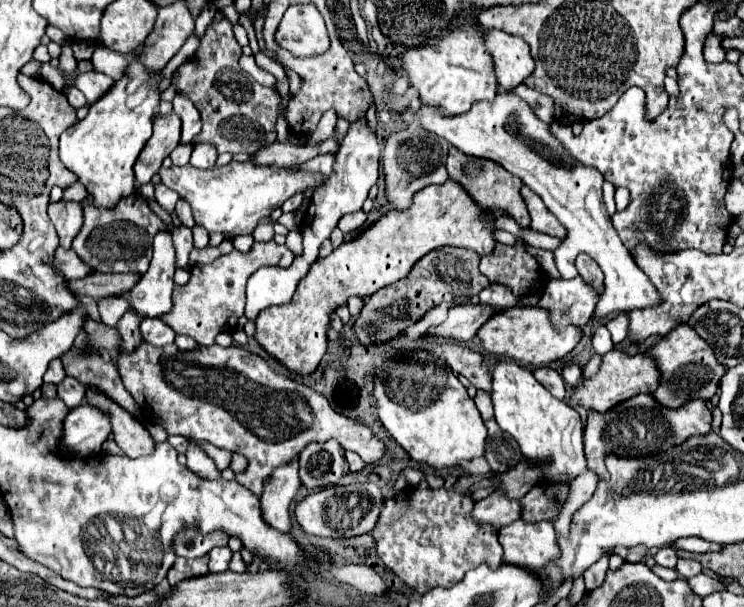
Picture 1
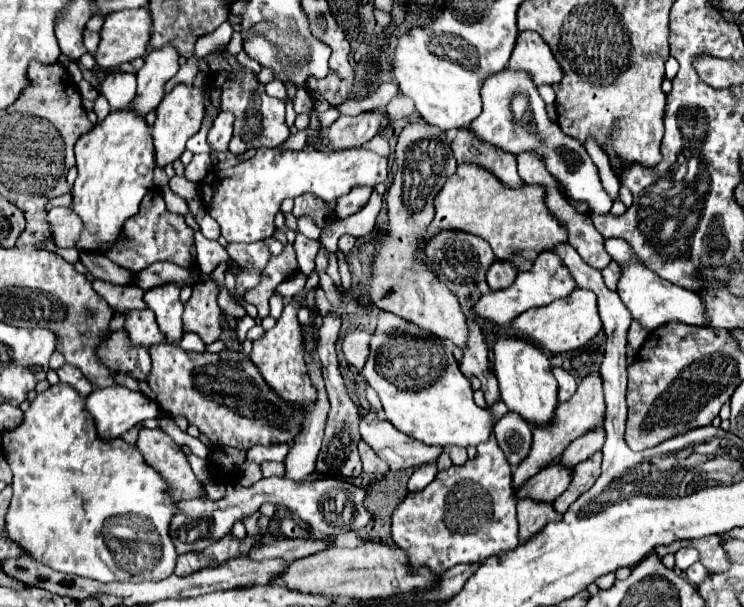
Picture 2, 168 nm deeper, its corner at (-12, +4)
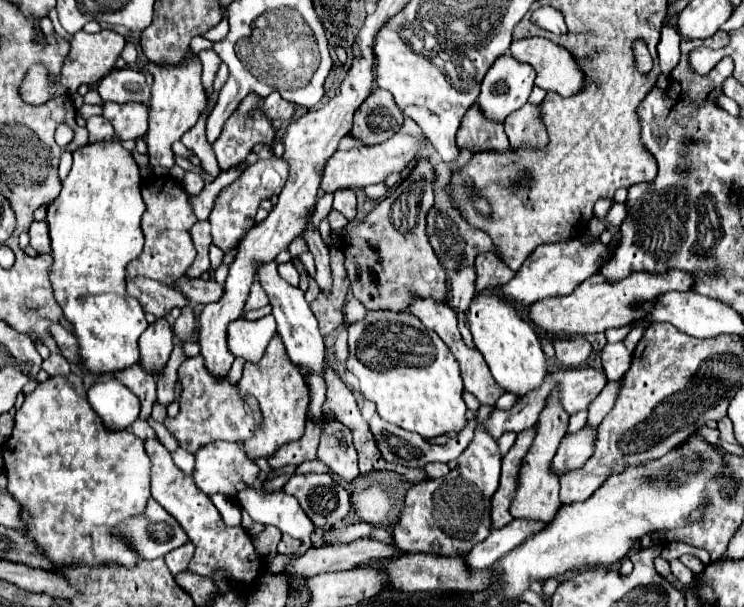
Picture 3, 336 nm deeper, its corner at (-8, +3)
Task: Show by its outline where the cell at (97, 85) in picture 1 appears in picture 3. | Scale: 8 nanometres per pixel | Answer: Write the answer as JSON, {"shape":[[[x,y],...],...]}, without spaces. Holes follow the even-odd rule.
{"shape":[[[114,69],[98,83],[98,93],[104,101],[126,103],[126,101],[150,101],[150,87],[146,77],[134,69]]]}

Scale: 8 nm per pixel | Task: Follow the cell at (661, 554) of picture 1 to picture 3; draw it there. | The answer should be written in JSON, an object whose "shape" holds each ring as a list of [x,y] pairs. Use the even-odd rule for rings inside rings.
{"shape":[[[680,555],[678,557],[694,575],[698,575],[698,573],[702,573],[702,569],[704,569],[704,563],[698,559],[698,557],[694,557],[694,555]]]}

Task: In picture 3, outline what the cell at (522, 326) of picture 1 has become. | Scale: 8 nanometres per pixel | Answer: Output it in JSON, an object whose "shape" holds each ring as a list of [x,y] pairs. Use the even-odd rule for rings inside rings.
{"shape":[[[670,271],[666,275],[650,275],[650,273],[632,273],[618,283],[608,283],[600,273],[592,275],[588,281],[582,281],[570,295],[552,297],[544,301],[536,301],[528,309],[530,321],[542,329],[550,337],[560,335],[594,335],[612,327],[624,327],[634,319],[640,319],[642,313],[634,311],[634,303],[652,301],[656,295],[666,291],[688,291],[692,285],[692,277],[682,271]]]}

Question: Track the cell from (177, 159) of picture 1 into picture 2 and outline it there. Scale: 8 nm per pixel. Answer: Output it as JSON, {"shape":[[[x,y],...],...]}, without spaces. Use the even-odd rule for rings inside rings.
{"shape":[[[194,154],[192,162],[186,166],[186,178],[190,182],[200,182],[208,170],[212,170],[212,162],[210,162],[210,154]]]}

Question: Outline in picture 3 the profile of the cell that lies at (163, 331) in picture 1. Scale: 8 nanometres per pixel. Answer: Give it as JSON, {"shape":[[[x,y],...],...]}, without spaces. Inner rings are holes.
{"shape":[[[114,137],[112,141],[98,141],[84,145],[74,151],[74,165],[70,175],[62,181],[62,191],[48,207],[48,227],[52,239],[52,287],[54,297],[60,303],[64,317],[74,325],[80,355],[84,367],[94,373],[112,373],[134,365],[140,359],[138,339],[146,331],[148,321],[136,299],[130,299],[124,291],[126,265],[142,253],[144,235],[140,231],[140,217],[144,213],[144,201],[140,195],[140,169],[134,161],[132,151],[122,147],[122,141]]]}

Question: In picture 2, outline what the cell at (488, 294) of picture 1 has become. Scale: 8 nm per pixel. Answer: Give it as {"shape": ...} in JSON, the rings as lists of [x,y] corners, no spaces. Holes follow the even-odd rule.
{"shape":[[[494,260],[492,266],[488,268],[486,282],[490,290],[504,290],[512,284],[512,280],[516,280],[516,274],[518,274],[518,268],[512,260]]]}

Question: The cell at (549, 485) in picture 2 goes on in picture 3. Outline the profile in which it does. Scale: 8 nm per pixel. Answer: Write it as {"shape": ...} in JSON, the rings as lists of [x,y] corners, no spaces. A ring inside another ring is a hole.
{"shape":[[[582,427],[578,433],[566,435],[558,447],[558,453],[552,459],[552,473],[558,477],[580,469],[584,461],[592,455],[592,445],[596,439],[596,431]]]}

